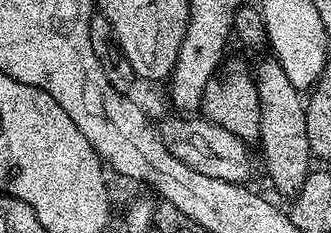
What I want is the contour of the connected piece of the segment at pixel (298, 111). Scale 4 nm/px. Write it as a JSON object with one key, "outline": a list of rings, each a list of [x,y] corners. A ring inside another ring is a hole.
{"outline":[[[267,54],[258,65],[253,65],[252,75],[254,83],[258,85],[260,98],[260,145],[262,156],[266,159],[266,172],[276,191],[293,198],[298,195],[312,171],[304,96],[299,88],[288,82],[284,66],[273,55]]]}

